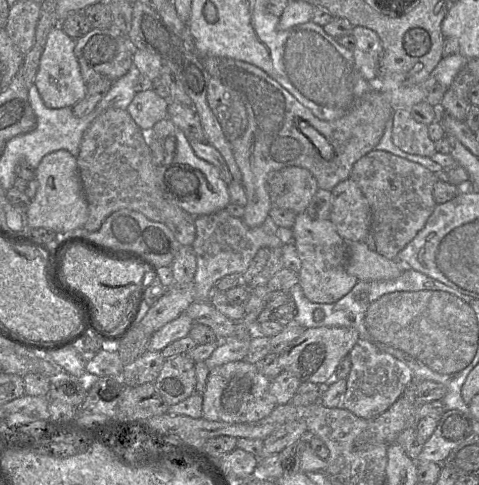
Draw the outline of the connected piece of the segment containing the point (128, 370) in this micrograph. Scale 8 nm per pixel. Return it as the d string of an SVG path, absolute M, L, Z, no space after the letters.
M146 350L133 362L123 366L122 381L131 387L154 383L164 362L165 358L162 356L161 351Z

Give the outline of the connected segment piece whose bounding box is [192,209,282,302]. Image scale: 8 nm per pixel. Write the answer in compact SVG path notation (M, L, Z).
M225 209L194 217L196 237L192 247L196 256L196 274L193 291L195 301L198 302L209 301L216 283L224 276L234 273L243 274L260 248L272 248L282 244L270 223L249 227L242 218L232 216Z

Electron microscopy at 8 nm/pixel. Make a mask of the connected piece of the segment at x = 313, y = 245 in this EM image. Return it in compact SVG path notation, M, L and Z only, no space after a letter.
M302 212L296 215L292 230L294 245L301 260L299 285L305 297L314 303L330 304L348 294L358 279L347 271L349 243L339 235L333 222L330 219L316 220L307 212Z

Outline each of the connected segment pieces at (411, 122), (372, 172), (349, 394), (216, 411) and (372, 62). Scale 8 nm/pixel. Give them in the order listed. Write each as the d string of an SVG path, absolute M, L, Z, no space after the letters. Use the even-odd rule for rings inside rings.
M410 109L395 110L392 141L395 146L406 153L430 158L436 150L435 142L429 137L428 126L416 121Z
M372 150L353 165L350 177L365 195L372 213L371 232L376 242L376 251L387 259L397 260L397 254L421 231L436 202L433 197L436 174L424 166L383 150Z
M359 338L348 355L351 369L341 404L358 417L370 420L385 412L413 380L408 365L367 340Z
M233 361L211 369L202 393L202 417L209 421L251 423L267 417L278 405L270 392L271 379L260 373L255 364Z
M354 26L352 35L356 39L353 50L355 67L369 82L378 83L382 44L379 36L371 29Z

